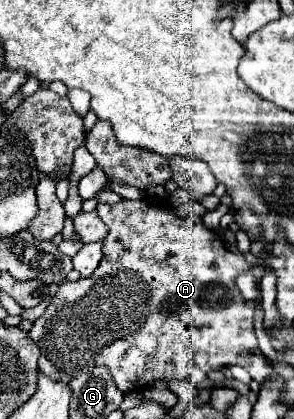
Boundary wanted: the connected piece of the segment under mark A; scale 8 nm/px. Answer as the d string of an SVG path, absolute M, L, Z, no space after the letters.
M122 199L120 203L116 205L106 205L106 203L100 203L98 205L98 215L100 219L106 223L108 227L108 237L104 239L104 257L98 265L98 269L92 273L92 277L88 279L78 279L78 281L66 281L58 287L58 293L54 295L54 299L50 301L50 305L46 307L46 311L42 313L40 319L34 321L32 329L28 331L30 339L40 347L40 361L38 361L38 371L44 373L46 377L50 379L56 379L60 383L70 383L76 375L96 367L96 365L104 365L108 367L112 379L114 379L114 385L122 391L122 393L128 393L128 391L134 391L136 387L148 388L152 381L160 381L160 379L187 379L187 367L198 367L202 369L204 373L208 371L214 371L214 369L222 369L222 367L228 367L228 365L240 365L244 367L254 381L258 381L260 385L270 377L270 363L260 357L260 351L258 351L258 343L256 343L256 333L254 333L254 325L252 325L252 319L254 319L254 301L244 301L240 291L236 289L234 285L234 279L244 273L248 269L248 263L244 261L244 257L238 253L232 253L226 249L226 245L222 243L222 239L206 229L202 225L202 217L200 215L188 215L188 217L178 217L170 207L162 207L162 205L156 205L156 203L148 203L146 199L138 199L138 201L126 201Z

